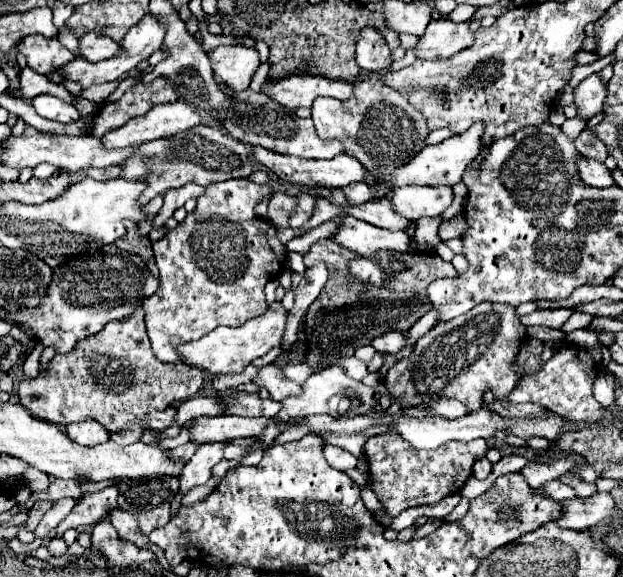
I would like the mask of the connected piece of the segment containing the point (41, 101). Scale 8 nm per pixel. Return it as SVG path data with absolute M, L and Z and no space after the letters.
M37 96L31 100L35 110L39 112L41 118L49 118L49 120L57 120L57 122L63 122L63 124L69 124L69 122L75 122L81 118L81 114L67 102L55 98L55 96Z

